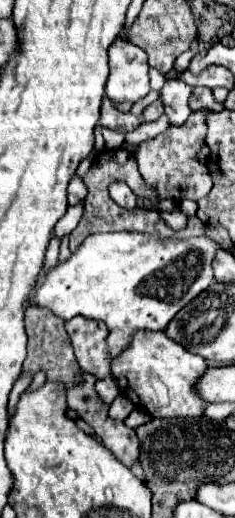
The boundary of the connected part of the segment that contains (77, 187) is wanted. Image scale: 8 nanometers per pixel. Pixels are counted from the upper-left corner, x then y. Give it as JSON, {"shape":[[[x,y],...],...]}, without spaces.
{"shape":[[[74,177],[74,179],[70,181],[70,185],[68,185],[68,203],[70,203],[70,205],[82,203],[84,197],[86,197],[86,193],[88,193],[88,189],[86,189],[84,181],[82,181],[80,177]]]}

